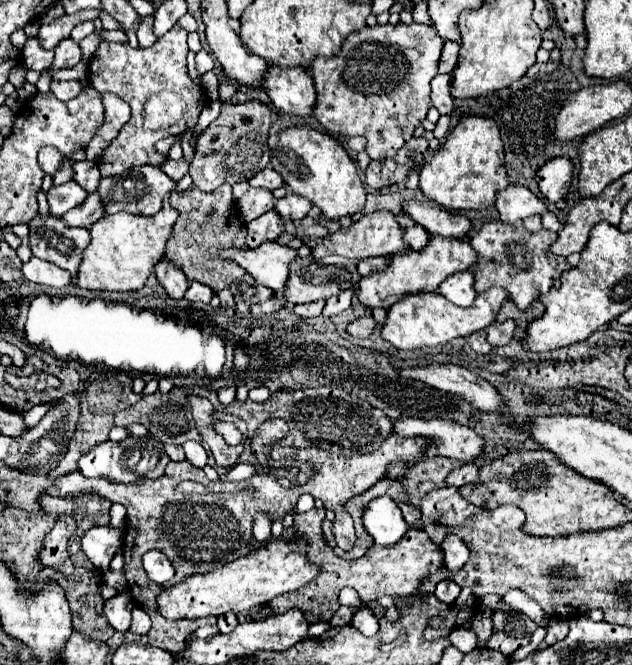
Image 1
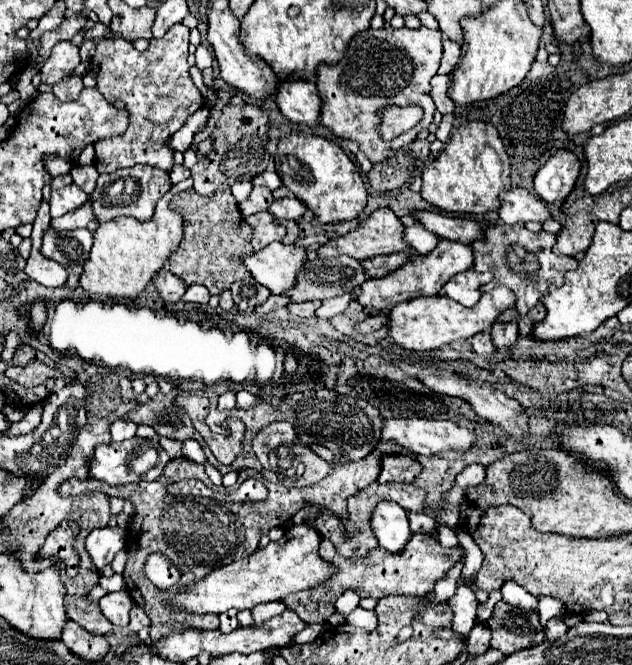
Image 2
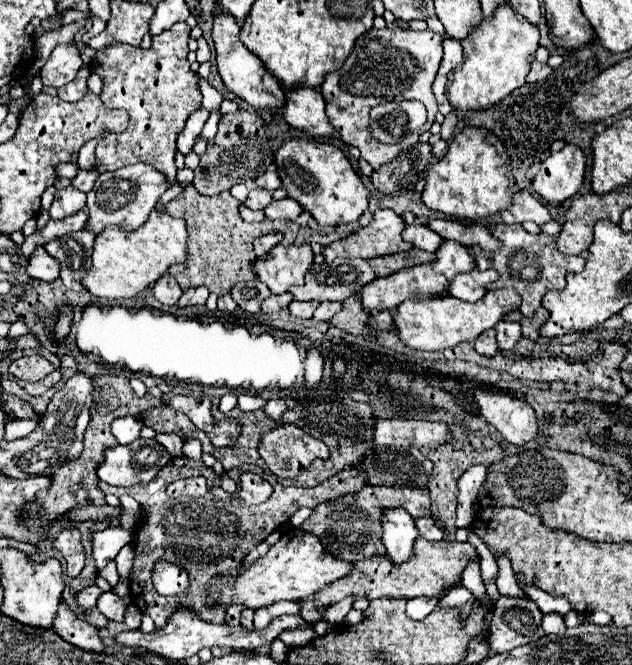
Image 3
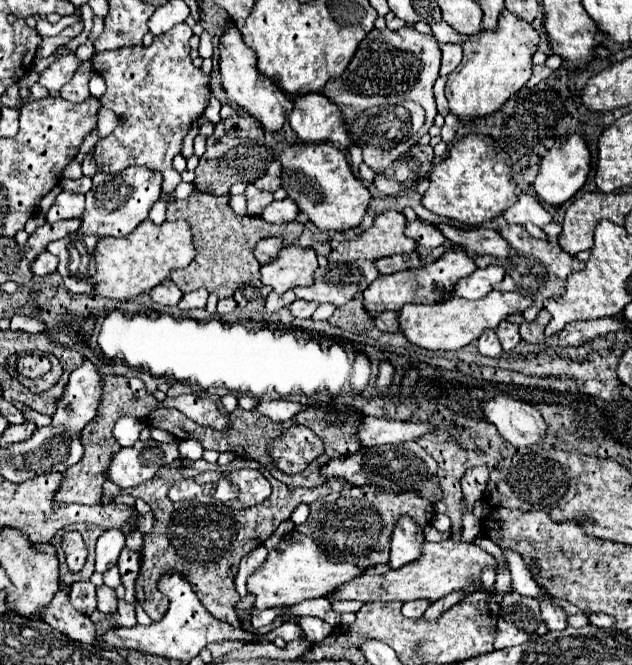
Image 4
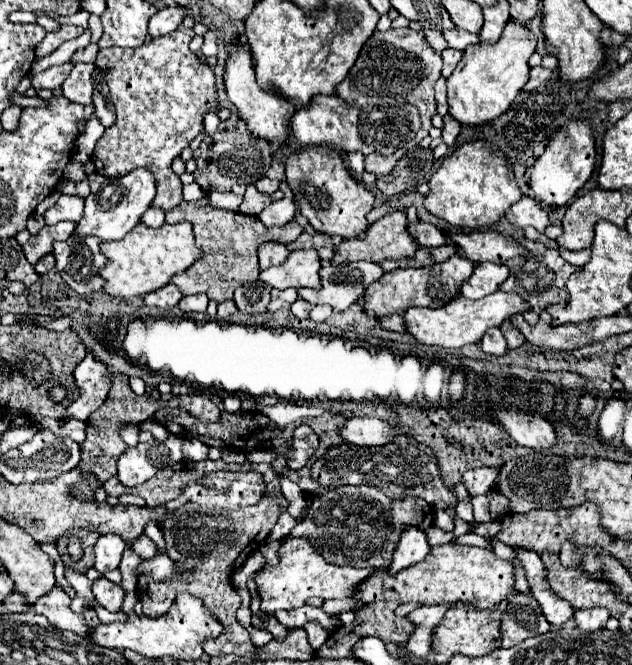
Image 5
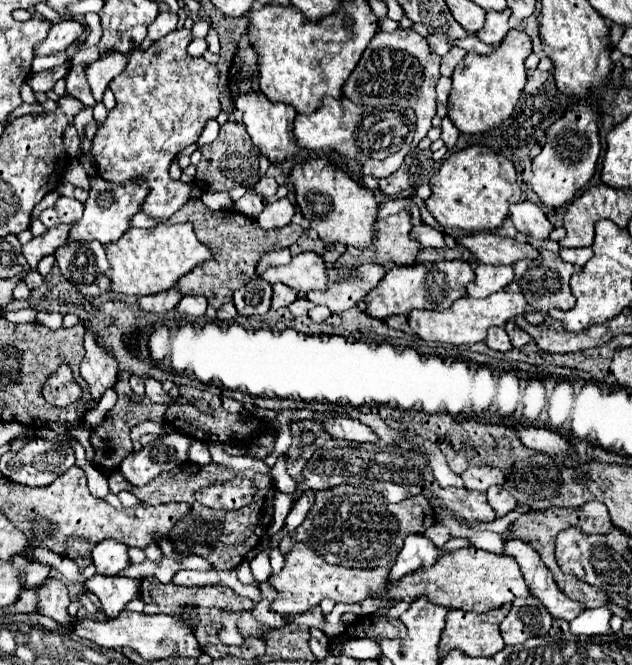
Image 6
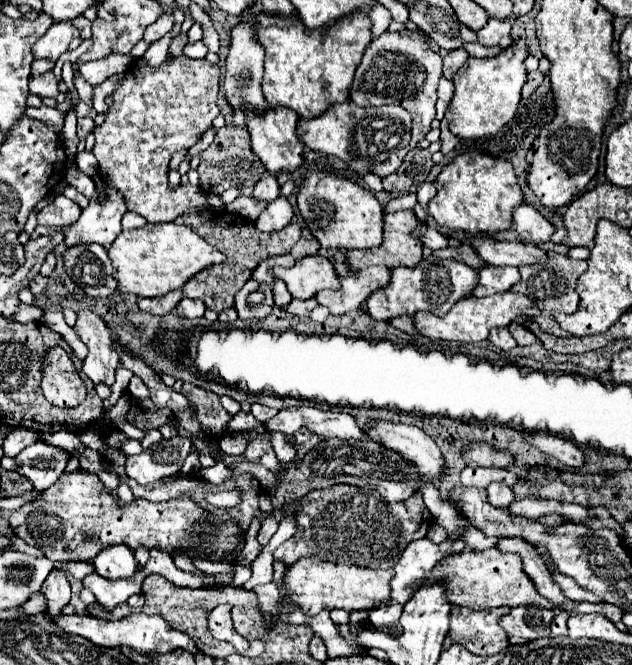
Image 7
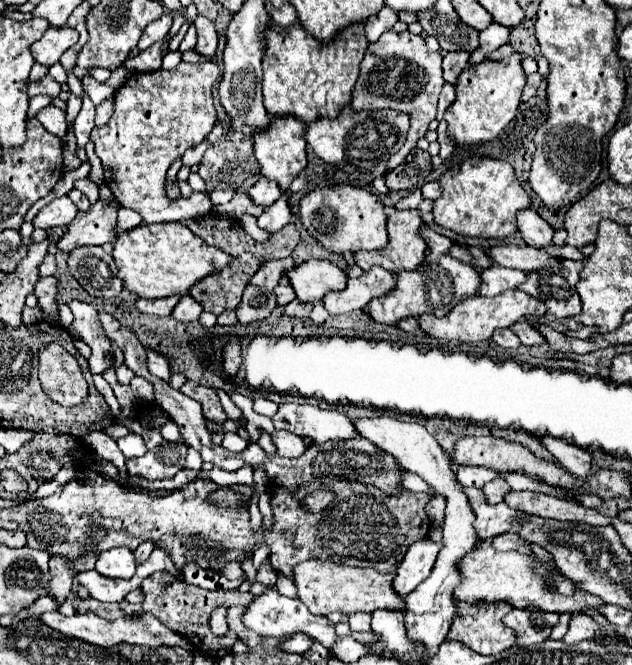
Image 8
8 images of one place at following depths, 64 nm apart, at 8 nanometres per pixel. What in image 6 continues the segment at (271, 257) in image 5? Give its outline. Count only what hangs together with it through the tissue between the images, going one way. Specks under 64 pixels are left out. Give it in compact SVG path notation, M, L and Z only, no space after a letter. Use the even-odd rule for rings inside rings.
M284 248L284 250L274 250L274 252L266 252L266 254L260 258L258 266L256 266L256 274L262 276L266 268L270 268L270 266L282 266L282 264L288 264L290 260L292 260L292 256L290 256L290 250L288 250L288 248Z

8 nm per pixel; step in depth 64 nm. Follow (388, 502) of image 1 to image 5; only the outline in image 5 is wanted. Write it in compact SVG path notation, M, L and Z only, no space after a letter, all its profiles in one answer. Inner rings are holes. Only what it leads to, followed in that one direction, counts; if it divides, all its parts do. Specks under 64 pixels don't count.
M408 526L408 530L404 530L400 534L400 540L396 544L396 552L392 556L392 564L388 568L390 574L396 574L416 562L422 562L428 556L428 540L426 534L414 526Z

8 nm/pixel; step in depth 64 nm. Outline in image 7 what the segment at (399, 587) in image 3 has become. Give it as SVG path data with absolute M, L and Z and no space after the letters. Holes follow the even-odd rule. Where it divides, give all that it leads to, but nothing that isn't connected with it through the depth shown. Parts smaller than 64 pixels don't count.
M466 548L460 554L450 554L440 564L436 564L436 568L432 568L424 584L430 582L444 582L446 600L450 600L452 606L466 606L470 610L486 610L496 606L522 606L522 604L540 604L544 608L552 608L552 604L536 592L532 580L522 570L520 556L504 554L498 548L490 548L484 552Z

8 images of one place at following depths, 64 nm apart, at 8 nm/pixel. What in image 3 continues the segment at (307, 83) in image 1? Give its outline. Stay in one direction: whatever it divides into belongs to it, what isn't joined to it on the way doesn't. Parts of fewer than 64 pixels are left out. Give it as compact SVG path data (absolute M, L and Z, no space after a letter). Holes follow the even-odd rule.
M286 88L284 120L310 136L338 136L326 116L326 104L316 88Z

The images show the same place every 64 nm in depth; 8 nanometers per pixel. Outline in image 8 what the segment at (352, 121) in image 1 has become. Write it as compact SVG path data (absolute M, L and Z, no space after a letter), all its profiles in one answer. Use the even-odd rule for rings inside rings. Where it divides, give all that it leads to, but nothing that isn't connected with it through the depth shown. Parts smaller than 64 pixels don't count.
M390 30L384 32L376 42L368 44L368 50L360 64L360 76L352 92L352 102L350 102L352 108L354 110L396 108L412 118L408 140L398 150L398 154L390 156L388 170L394 170L398 164L402 164L408 152L416 148L418 140L426 134L428 124L436 118L436 102L442 84L444 84L442 56L440 52L430 52L422 36L416 36L408 30L402 34Z

